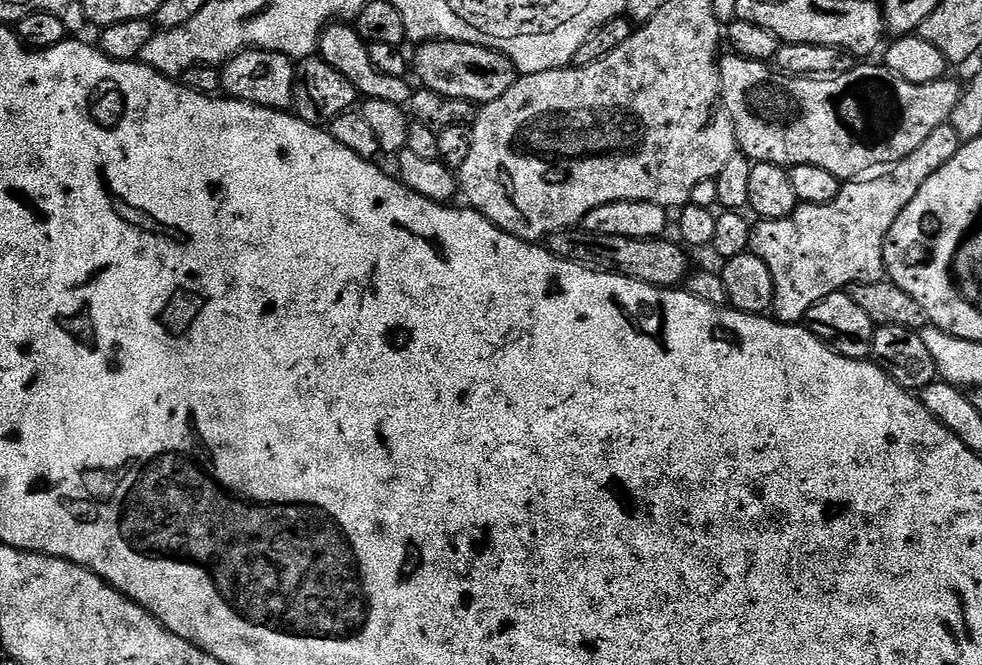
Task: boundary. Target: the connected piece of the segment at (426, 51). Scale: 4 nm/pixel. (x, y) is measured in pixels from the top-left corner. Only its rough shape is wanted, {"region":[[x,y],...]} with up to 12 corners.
{"region":[[426,40],[410,60],[446,98],[483,106],[518,78],[491,46]]}

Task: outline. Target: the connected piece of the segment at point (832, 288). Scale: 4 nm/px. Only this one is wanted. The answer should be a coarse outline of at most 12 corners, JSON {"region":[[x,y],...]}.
{"region":[[949,122],[838,198],[760,220],[771,311],[885,279],[890,226],[962,142]]}

